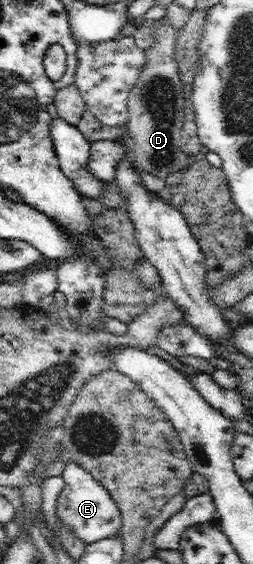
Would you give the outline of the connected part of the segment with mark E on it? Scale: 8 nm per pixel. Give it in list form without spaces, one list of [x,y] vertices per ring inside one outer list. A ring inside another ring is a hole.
[[[74,461],[66,464],[62,474],[66,486],[62,489],[56,505],[56,516],[59,520],[67,524],[85,545],[120,533],[121,512],[107,488]]]

